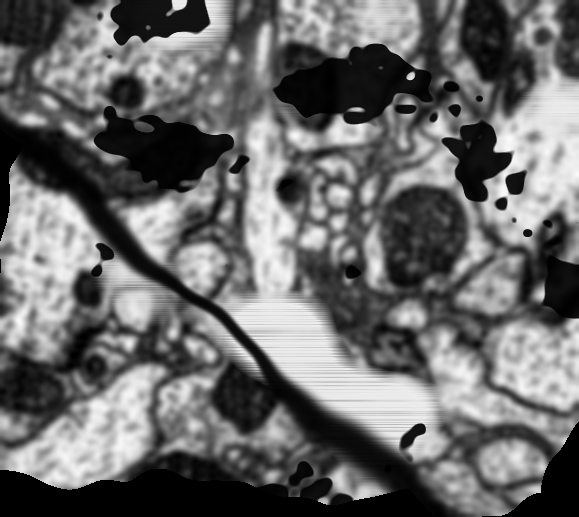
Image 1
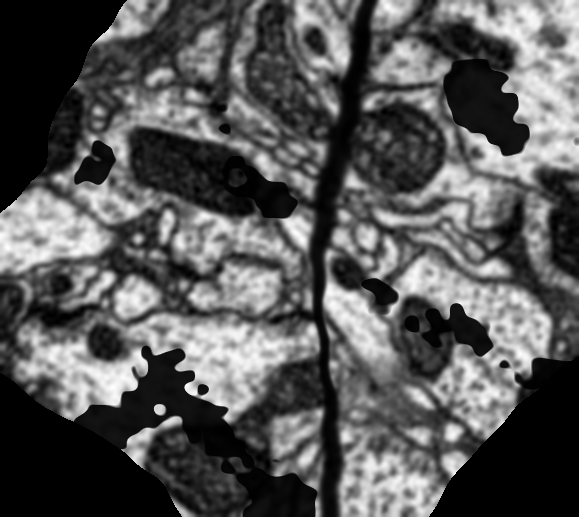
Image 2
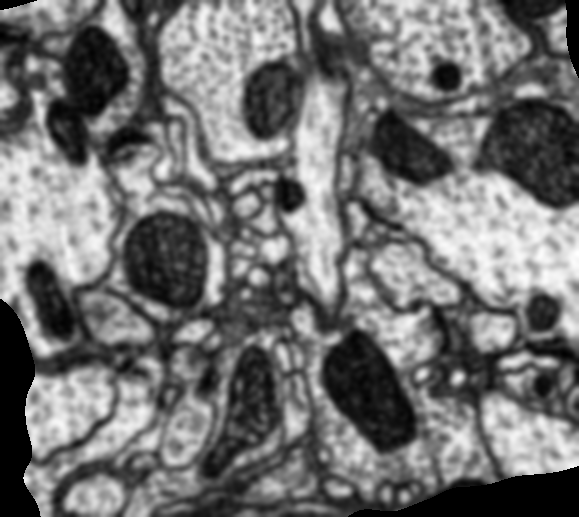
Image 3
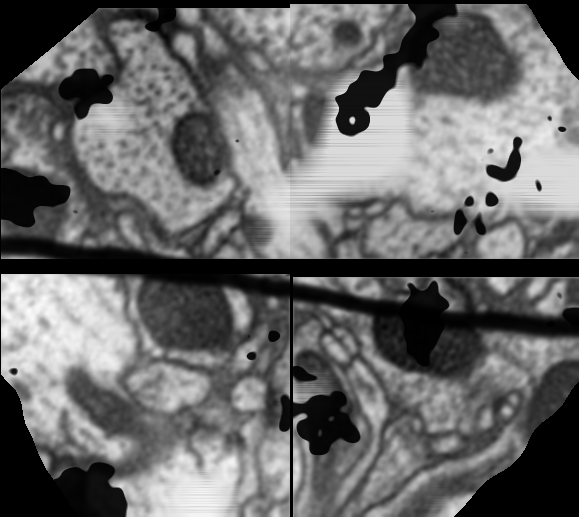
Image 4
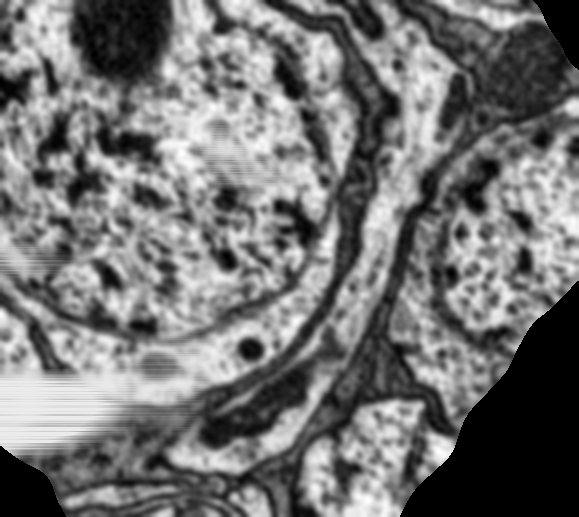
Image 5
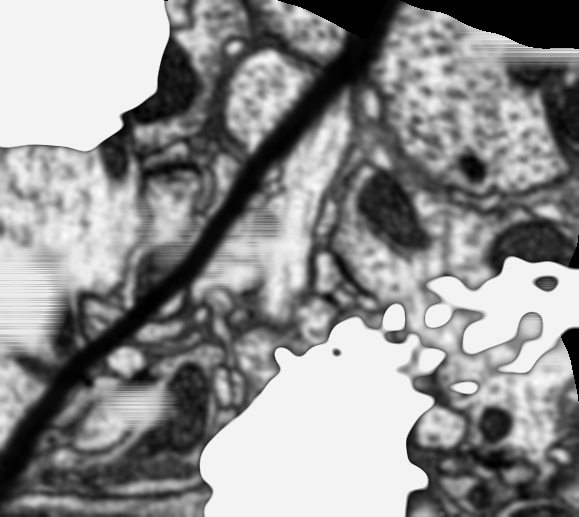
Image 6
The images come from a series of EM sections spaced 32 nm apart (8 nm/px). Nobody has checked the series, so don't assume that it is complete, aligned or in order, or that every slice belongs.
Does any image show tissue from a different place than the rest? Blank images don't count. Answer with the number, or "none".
5

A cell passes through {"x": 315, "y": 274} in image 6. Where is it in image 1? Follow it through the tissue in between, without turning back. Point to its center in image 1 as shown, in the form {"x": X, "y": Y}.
{"x": 226, "y": 216}

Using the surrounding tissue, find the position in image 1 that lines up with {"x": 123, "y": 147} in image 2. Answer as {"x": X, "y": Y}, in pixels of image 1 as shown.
{"x": 230, "y": 424}

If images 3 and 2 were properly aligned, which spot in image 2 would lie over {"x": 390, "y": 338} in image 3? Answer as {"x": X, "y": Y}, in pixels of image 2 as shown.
{"x": 215, "y": 229}

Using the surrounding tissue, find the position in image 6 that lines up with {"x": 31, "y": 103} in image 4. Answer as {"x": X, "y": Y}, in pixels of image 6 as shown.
{"x": 231, "y": 7}

